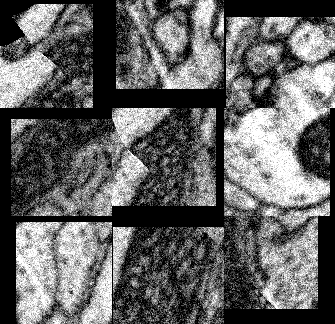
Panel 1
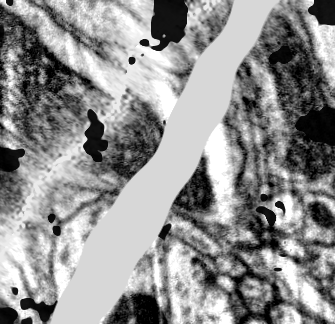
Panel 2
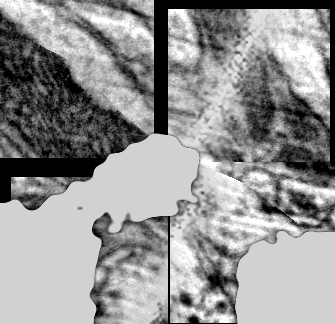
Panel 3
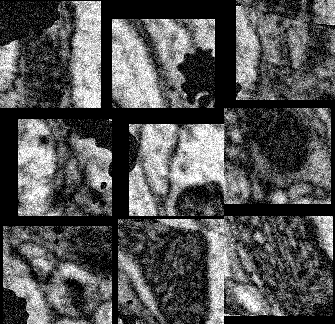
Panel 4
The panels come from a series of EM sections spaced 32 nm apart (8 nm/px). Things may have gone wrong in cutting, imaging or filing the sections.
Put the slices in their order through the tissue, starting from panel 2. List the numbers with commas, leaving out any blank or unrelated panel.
2, 1, 3, 4

